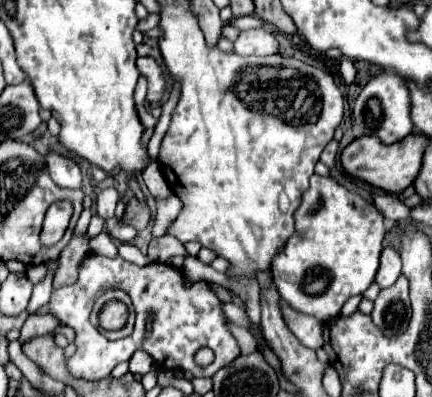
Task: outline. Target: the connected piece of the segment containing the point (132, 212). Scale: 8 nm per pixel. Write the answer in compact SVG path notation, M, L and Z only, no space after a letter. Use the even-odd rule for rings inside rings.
M131 198L131 202L127 204L127 214L125 214L123 222L131 224L135 230L145 230L149 220L151 220L149 206L145 202L139 202L137 198Z

